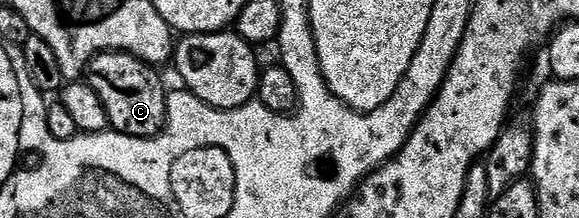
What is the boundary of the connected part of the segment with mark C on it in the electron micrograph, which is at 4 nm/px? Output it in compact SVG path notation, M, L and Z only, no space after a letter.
M105 50L103 54L95 54L88 61L86 71L86 81L94 92L98 92L98 100L102 100L102 105L108 113L109 127L117 134L134 136L135 138L157 138L168 125L168 94L164 86L160 83L161 71L155 66L148 66L138 56L125 54L122 50Z

